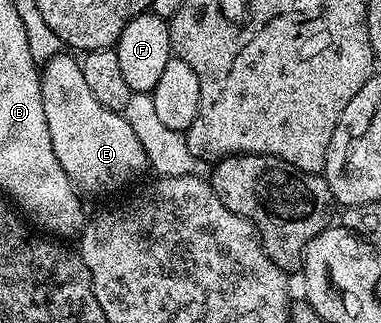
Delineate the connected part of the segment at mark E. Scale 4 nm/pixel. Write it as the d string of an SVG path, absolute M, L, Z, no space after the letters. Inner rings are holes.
M59 54L51 57L41 65L40 75L42 78L42 97L44 98L44 118L48 122L48 134L52 134L52 150L56 154L56 159L60 161L60 170L64 170L64 174L68 174L68 178L78 189L79 193L86 192L114 192L117 188L125 186L129 180L134 180L142 171L147 171L148 165L146 155L144 154L144 146L140 146L140 138L136 138L136 134L132 134L132 126L128 126L125 115L121 112L113 112L108 110L108 106L100 106L100 101L92 94L92 89L86 85L84 74L82 73L81 63L77 59L66 56L70 54Z

